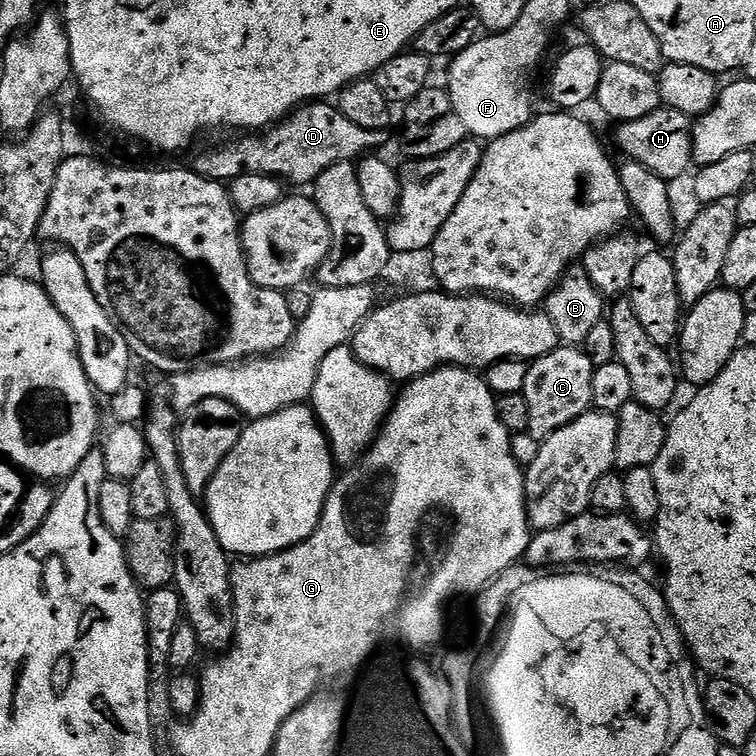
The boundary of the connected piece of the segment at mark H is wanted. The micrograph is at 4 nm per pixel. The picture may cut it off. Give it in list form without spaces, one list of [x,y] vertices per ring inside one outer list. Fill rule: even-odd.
[[[662,106],[654,114],[646,114],[646,118],[620,124],[617,127],[616,144],[625,152],[623,155],[627,159],[646,166],[646,170],[654,170],[654,174],[658,174],[663,180],[675,182],[687,168],[693,167],[693,123],[693,117]]]

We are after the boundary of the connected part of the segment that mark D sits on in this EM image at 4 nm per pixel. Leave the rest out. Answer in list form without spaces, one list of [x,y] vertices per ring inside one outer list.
[[[309,102],[289,112],[280,123],[261,131],[255,138],[244,138],[236,152],[216,152],[213,156],[204,156],[194,164],[194,168],[201,176],[210,176],[221,182],[231,181],[232,177],[249,171],[276,176],[289,185],[312,186],[327,168],[338,161],[356,162],[365,154],[380,150],[376,148],[383,146],[384,138],[384,132],[362,130],[362,126],[350,122],[350,118],[346,118],[335,103]]]

